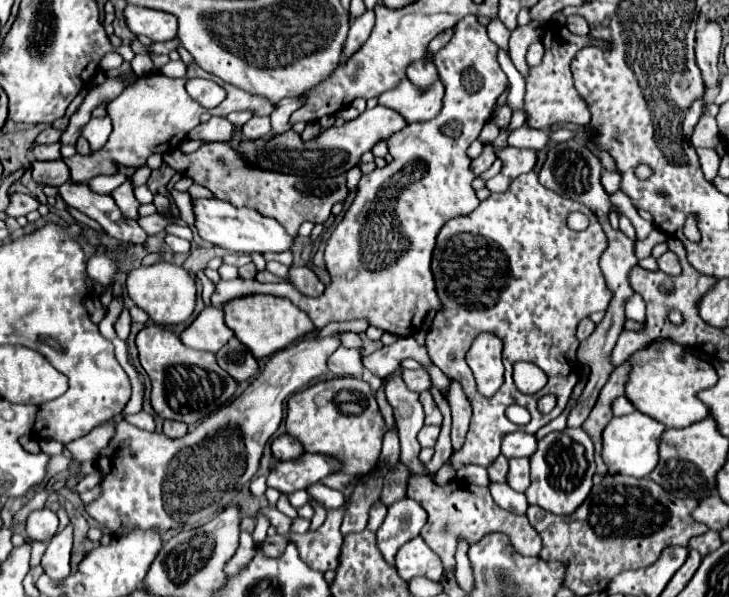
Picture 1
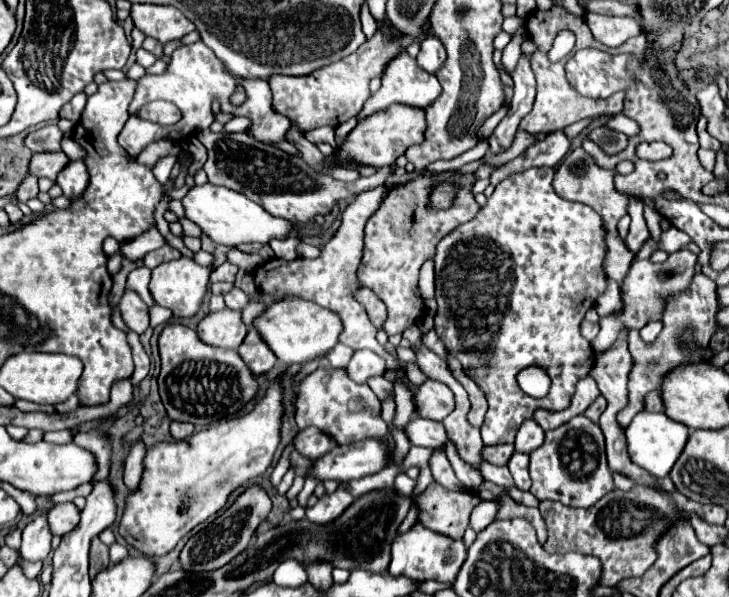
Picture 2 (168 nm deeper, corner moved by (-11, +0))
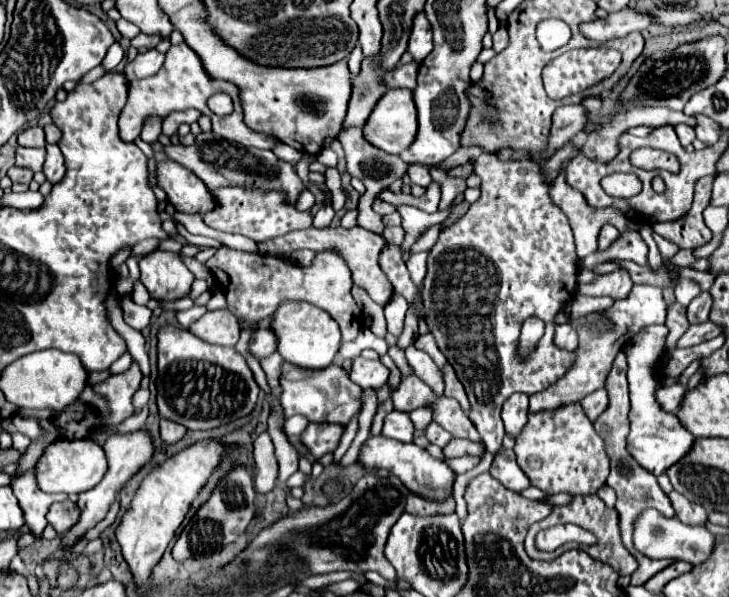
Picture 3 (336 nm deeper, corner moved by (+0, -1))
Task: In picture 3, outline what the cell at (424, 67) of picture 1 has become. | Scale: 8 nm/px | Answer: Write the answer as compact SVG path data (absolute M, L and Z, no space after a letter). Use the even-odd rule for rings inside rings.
M419 13L413 21L413 31L411 31L411 39L409 39L409 47L407 51L413 55L415 63L421 63L433 49L433 41L431 41L431 27L429 21L425 19L423 13Z

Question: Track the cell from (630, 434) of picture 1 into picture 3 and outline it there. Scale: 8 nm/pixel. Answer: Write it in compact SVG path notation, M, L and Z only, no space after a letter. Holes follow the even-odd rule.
M649 325L641 329L625 347L623 353L627 355L629 363L629 391L631 391L631 411L629 423L631 431L627 435L627 449L633 453L633 459L653 475L665 473L673 463L677 463L693 445L695 437L681 427L673 413L665 413L659 409L653 393L657 389L657 381L653 377L653 369L657 369L661 361L661 353L665 353L665 325Z

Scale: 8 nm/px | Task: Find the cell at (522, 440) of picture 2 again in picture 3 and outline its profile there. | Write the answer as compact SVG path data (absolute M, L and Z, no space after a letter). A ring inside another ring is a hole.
M523 393L511 395L503 405L503 423L507 435L517 439L527 423L527 409L529 409L529 397Z

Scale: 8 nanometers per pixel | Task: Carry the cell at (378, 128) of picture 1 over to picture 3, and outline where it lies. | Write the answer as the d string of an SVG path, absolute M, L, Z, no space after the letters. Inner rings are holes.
M409 89L387 91L369 115L363 137L377 149L399 155L415 141L417 111Z

